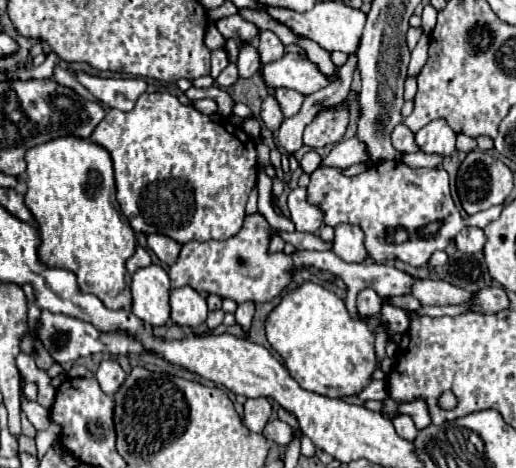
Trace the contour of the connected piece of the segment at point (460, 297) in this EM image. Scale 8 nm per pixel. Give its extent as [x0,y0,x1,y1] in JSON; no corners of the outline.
[411,280,471,306]

